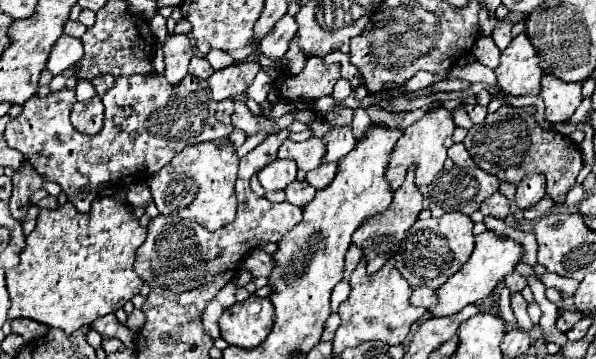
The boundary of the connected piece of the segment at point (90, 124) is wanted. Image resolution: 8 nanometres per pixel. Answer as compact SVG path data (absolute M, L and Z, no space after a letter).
M91 98L87 102L77 102L71 112L71 122L81 134L97 134L103 128L103 102L101 98Z

